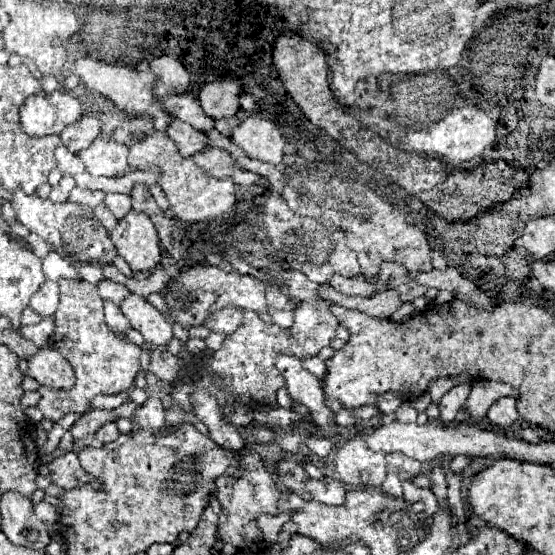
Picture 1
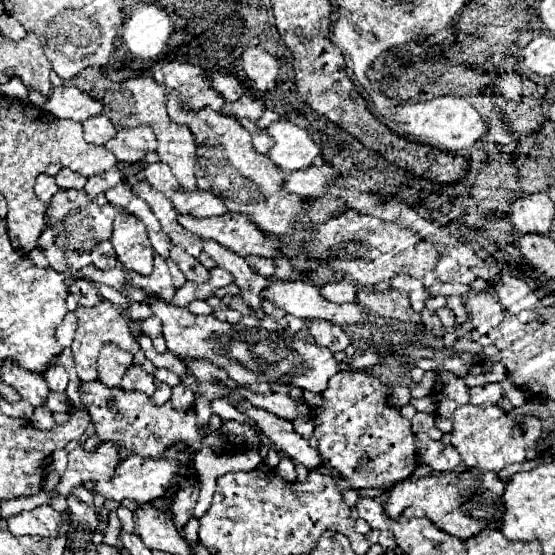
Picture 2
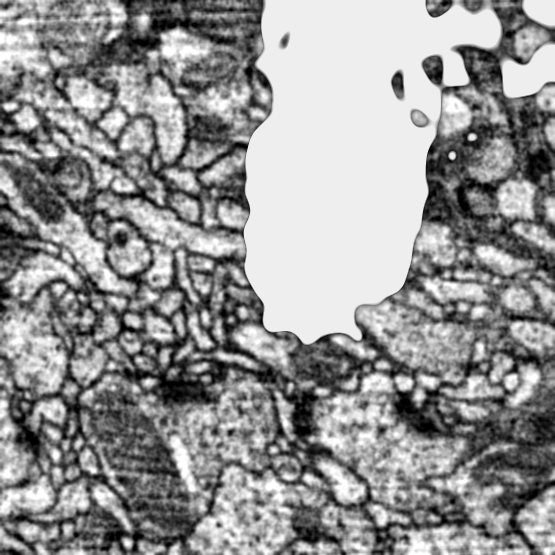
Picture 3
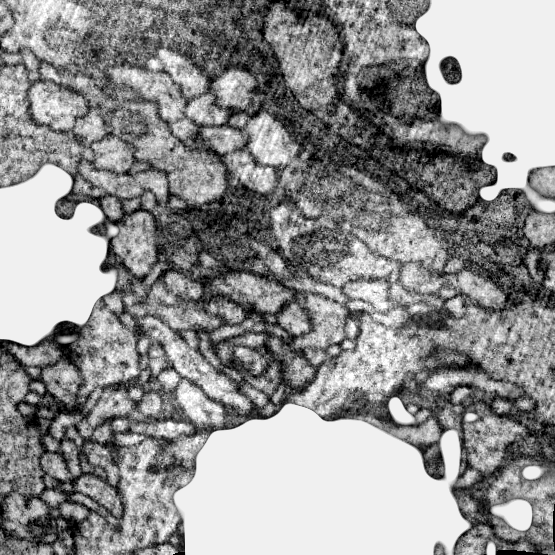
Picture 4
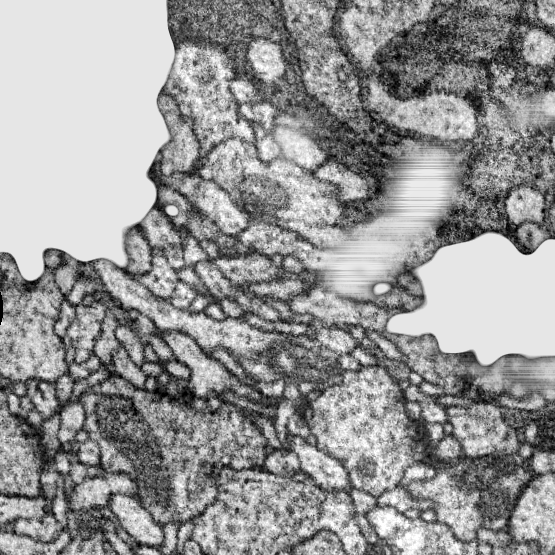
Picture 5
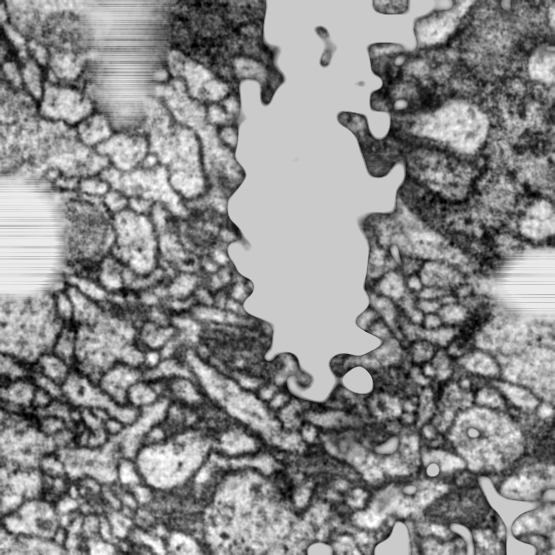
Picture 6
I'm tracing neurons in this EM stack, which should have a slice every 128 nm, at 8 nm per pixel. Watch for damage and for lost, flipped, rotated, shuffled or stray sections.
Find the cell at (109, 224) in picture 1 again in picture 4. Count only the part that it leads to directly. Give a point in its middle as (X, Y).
(113, 207)

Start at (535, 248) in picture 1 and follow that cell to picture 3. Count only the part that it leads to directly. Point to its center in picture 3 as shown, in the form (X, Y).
(515, 198)

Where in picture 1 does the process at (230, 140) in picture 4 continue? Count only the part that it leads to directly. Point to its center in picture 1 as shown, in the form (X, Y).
(189, 141)

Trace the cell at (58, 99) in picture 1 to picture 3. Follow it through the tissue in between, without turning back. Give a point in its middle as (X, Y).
(92, 101)

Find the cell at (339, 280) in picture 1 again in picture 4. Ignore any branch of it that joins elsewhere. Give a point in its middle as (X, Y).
(375, 291)

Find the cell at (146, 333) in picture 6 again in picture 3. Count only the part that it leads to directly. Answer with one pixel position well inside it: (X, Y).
(131, 320)

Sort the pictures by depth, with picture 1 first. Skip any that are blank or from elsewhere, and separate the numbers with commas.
1, 4, 6, 2, 5, 3

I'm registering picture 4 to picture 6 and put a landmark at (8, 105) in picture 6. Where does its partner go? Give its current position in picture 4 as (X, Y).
(8, 105)

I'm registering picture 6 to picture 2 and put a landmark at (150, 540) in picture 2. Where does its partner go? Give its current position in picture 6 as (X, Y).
(150, 540)

